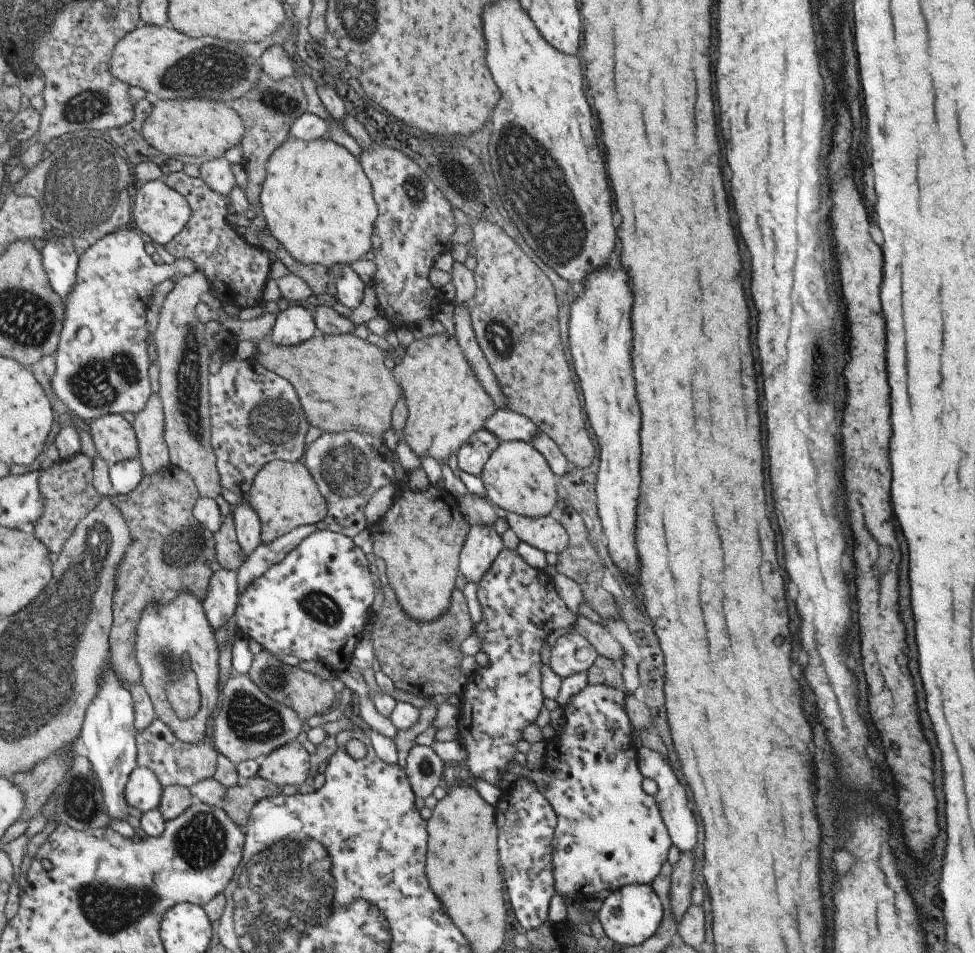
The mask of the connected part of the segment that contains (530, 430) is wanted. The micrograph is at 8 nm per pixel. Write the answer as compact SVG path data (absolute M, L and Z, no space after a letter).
M507 408L494 412L494 415L486 420L485 428L497 435L501 442L514 440L532 442L539 432L532 420Z

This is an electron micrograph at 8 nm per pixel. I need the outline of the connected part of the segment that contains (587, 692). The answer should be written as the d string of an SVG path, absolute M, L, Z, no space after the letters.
M587 683L579 694L571 697L565 708L563 708L565 716L564 729L556 734L551 740L546 742L545 761L540 769L531 770L529 766L513 762L502 776L501 790L509 790L513 788L516 782L525 777L532 783L537 785L537 788L547 797L547 800L553 805L558 816L558 825L556 826L554 836L554 855L552 863L554 866L554 877L556 880L556 889L562 897L571 897L573 900L590 900L597 892L601 890L616 891L618 888L628 884L650 884L657 876L662 864L666 861L669 846L671 846L670 836L660 817L660 812L655 802L654 795L647 795L641 789L641 779L643 778L641 770L637 770L638 762L635 762L635 750L631 746L632 726L630 717L626 713L627 695L619 689L611 688L606 684L590 685Z

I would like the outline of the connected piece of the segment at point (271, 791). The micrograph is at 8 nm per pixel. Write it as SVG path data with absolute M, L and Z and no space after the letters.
M261 775L252 776L226 790L222 807L241 828L246 830L255 805L260 800L277 795L281 795L281 787Z

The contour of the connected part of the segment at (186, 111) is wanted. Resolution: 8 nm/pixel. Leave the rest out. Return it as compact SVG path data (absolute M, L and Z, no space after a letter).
M205 97L161 100L152 104L142 135L157 150L170 156L201 156L204 160L223 157L223 154L241 144L246 134L242 116L227 102Z

